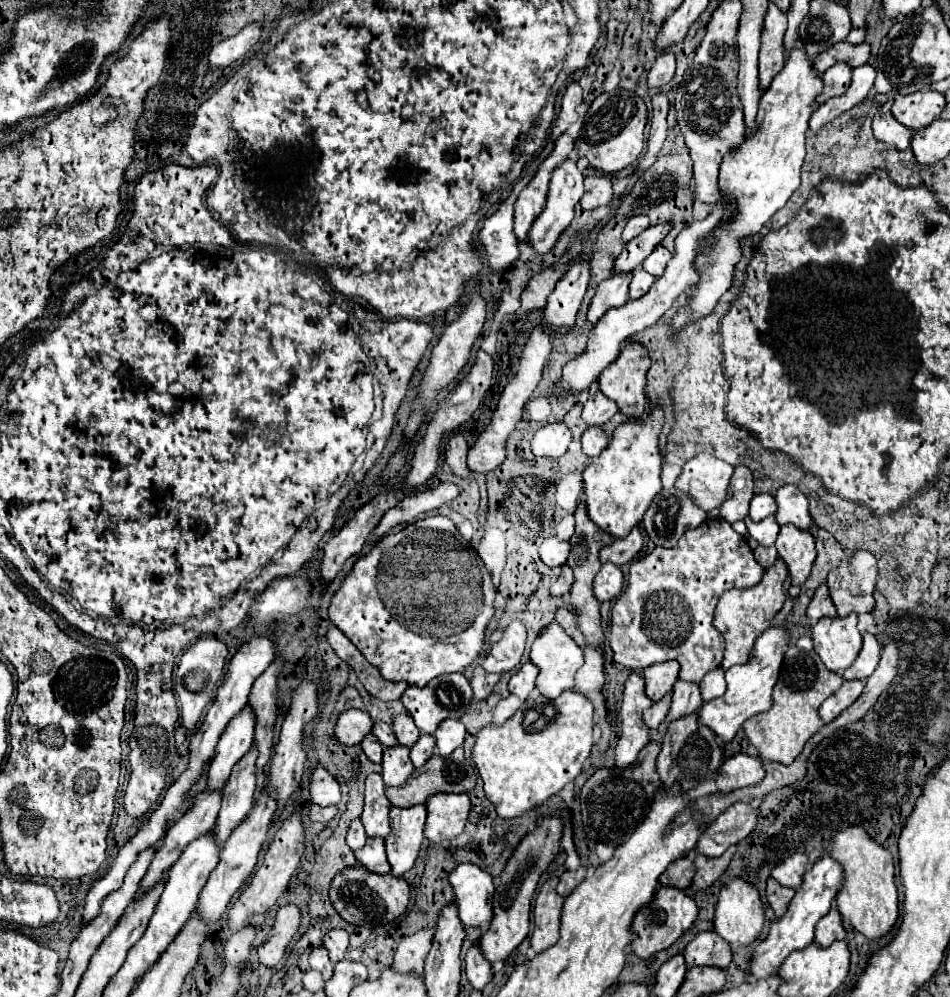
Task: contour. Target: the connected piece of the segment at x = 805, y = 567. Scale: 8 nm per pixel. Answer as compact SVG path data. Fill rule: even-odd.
M784 524L780 528L778 540L776 540L776 550L788 566L792 584L800 586L808 578L810 568L816 558L812 534L808 530L800 530L792 524Z

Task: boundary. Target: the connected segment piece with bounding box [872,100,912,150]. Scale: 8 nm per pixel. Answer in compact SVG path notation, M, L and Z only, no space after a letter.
M888 100L876 112L876 116L872 120L874 138L880 140L880 142L886 142L886 144L890 144L898 150L906 150L908 142L912 138L912 130L908 130L906 126L900 126L900 122L896 122L896 118L892 118L890 106L892 106L892 100Z

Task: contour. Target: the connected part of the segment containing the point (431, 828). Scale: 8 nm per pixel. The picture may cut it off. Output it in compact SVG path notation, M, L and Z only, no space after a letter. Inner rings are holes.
M432 794L426 802L426 810L428 810L428 818L424 826L424 836L430 842L438 844L438 842L456 838L464 830L464 824L470 814L470 798L468 794Z

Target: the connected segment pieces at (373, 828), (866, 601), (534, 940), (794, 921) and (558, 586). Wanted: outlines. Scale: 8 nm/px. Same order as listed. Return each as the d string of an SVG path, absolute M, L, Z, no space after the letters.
M368 774L364 782L364 812L362 812L362 824L366 828L368 836L388 836L390 828L390 802L384 794L384 782L380 774Z
M854 550L850 558L830 570L826 584L838 616L872 612L876 574L876 558L866 550Z
M550 878L548 882L544 882L534 904L534 932L530 938L530 946L536 954L556 944L560 938L558 930L560 930L560 912L564 898L556 894L554 890L556 884L558 878Z
M830 856L820 858L812 866L812 870L804 874L800 890L796 890L796 894L794 894L794 898L792 898L792 902L788 906L788 912L782 918L778 918L776 922L772 922L768 936L752 952L750 974L754 978L768 978L770 974L774 974L780 968L780 964L784 962L784 958L790 952L802 950L808 944L812 944L812 940L814 940L814 926L832 908L832 900L836 898L836 892L838 892L840 886L842 886L842 868Z
M564 564L560 578L550 588L552 590L552 596L568 596L570 594L570 588L572 588L572 582L574 582L574 574L572 574L570 566Z

